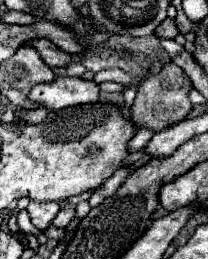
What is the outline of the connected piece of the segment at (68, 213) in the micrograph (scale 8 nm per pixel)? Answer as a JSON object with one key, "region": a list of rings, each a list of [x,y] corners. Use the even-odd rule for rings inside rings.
{"region":[[[62,206],[60,212],[58,212],[58,216],[54,218],[54,226],[58,226],[58,228],[66,228],[66,226],[74,220],[74,216],[76,216],[74,208],[70,208],[70,206]]]}

